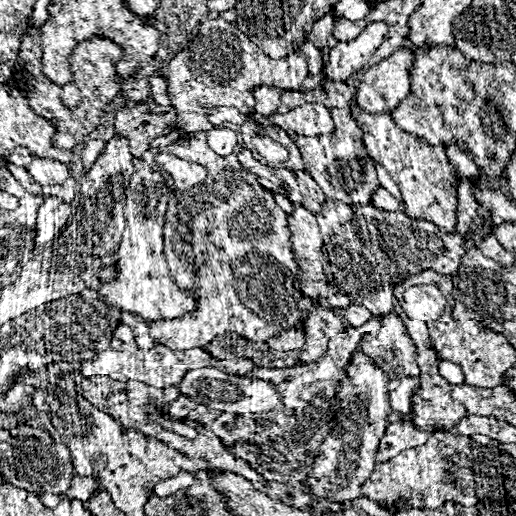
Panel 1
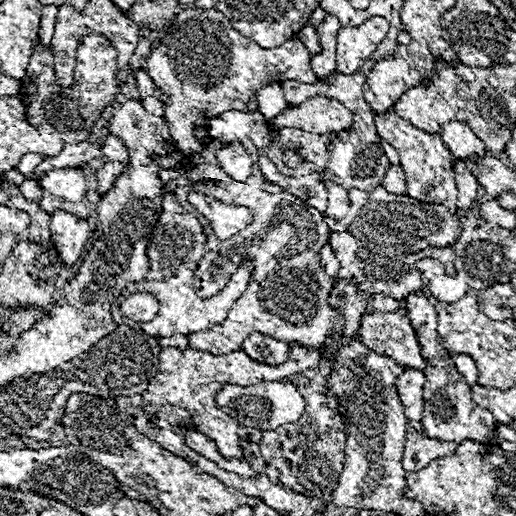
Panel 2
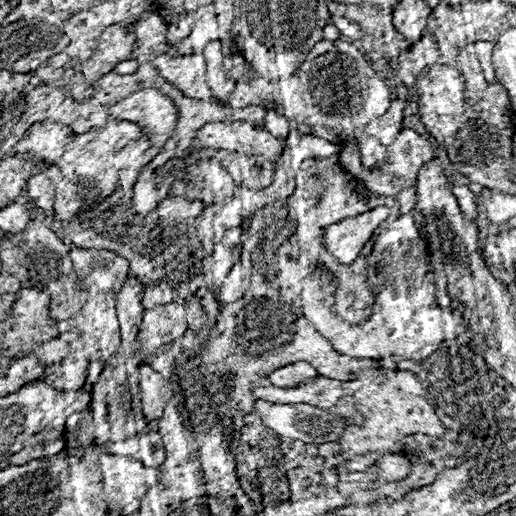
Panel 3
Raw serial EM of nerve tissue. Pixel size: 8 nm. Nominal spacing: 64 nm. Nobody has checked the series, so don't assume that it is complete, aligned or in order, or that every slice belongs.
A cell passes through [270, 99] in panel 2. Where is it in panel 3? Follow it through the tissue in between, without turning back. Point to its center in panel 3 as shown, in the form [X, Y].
[275, 124]

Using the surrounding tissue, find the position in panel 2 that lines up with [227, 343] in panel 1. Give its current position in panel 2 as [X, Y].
[253, 342]

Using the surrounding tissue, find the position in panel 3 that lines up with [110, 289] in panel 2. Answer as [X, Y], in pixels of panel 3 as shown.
[468, 303]

